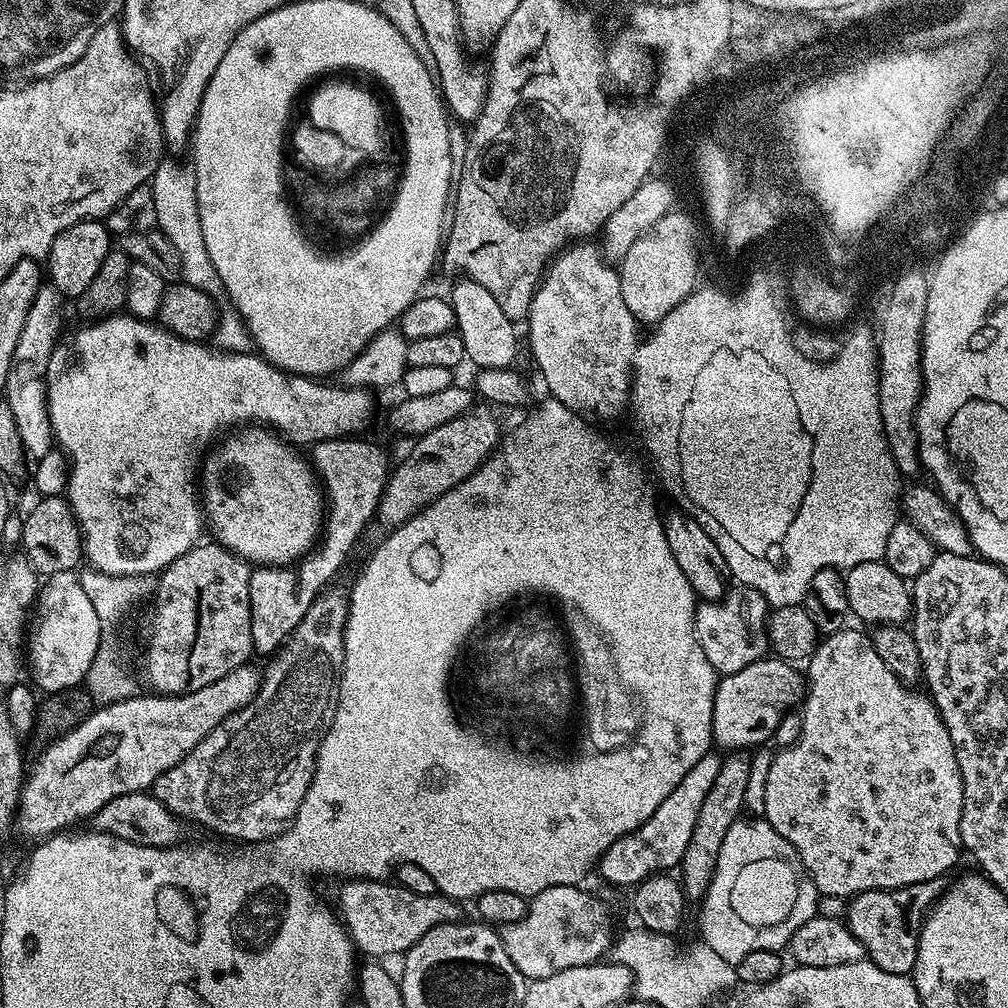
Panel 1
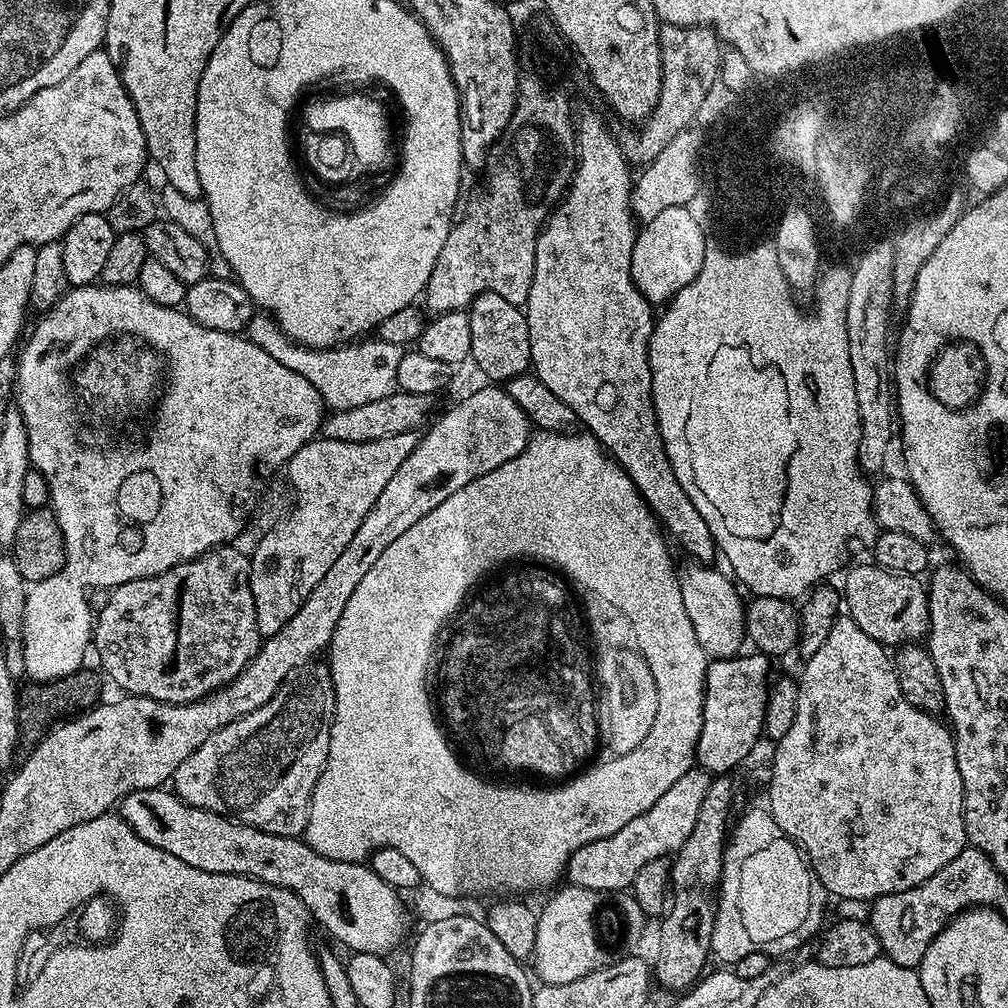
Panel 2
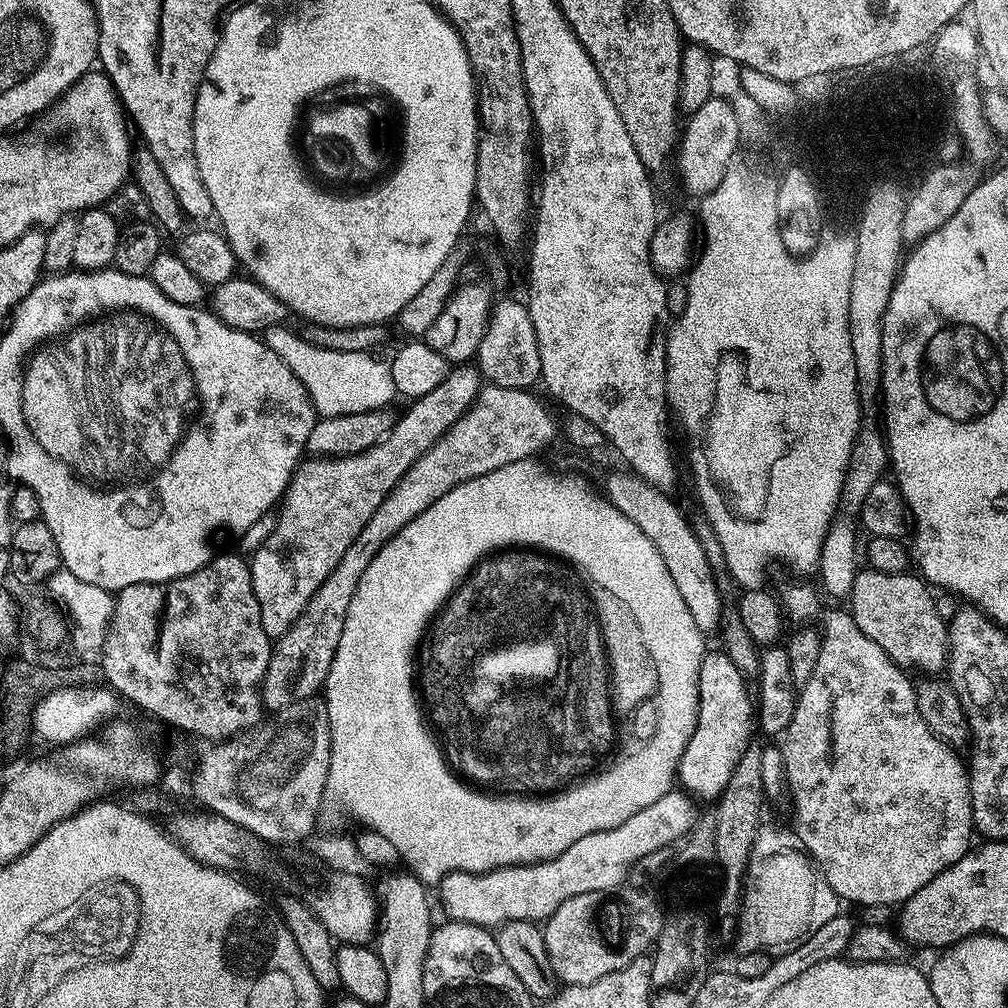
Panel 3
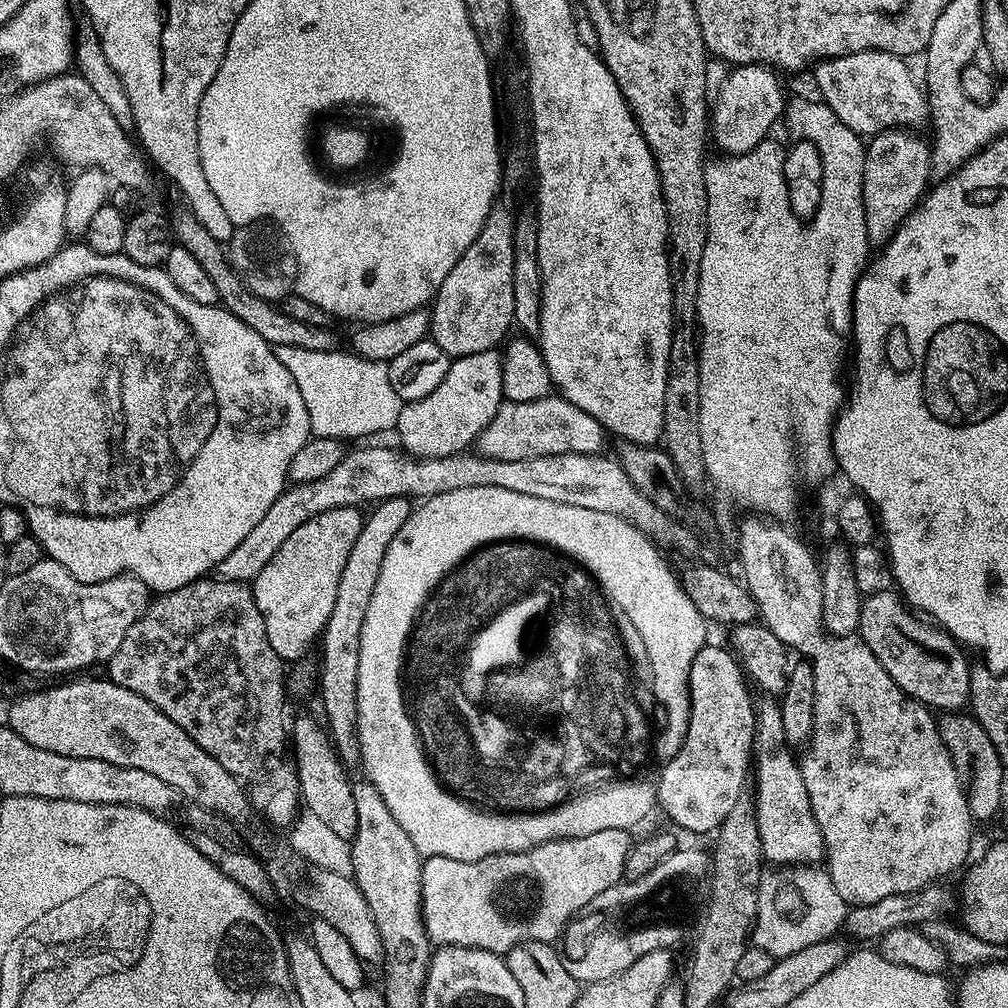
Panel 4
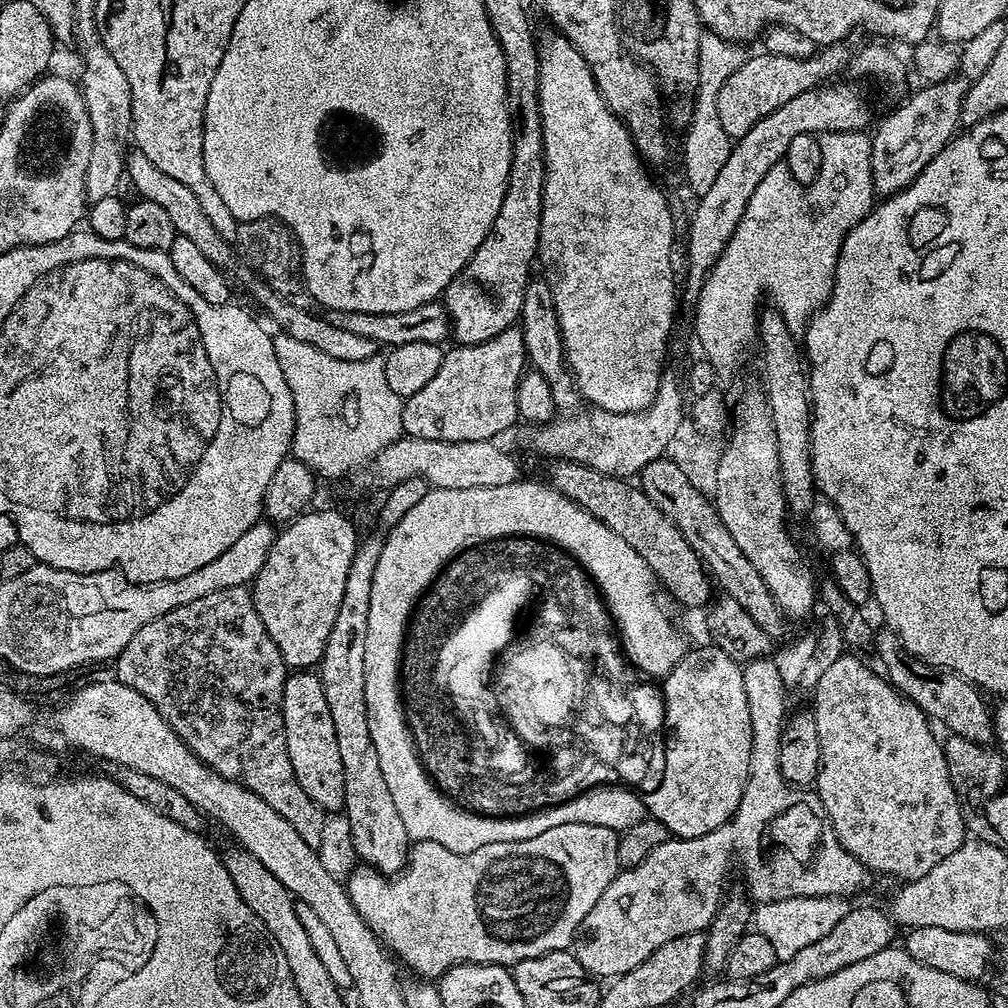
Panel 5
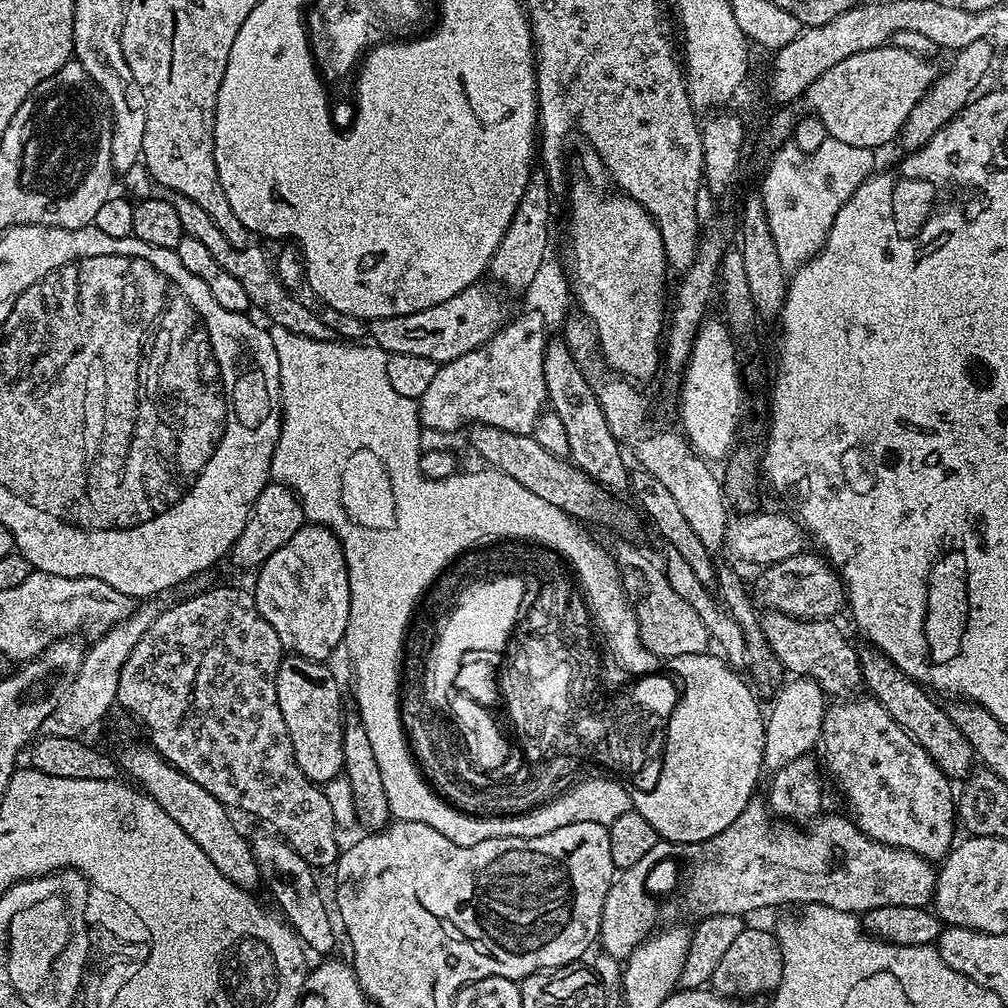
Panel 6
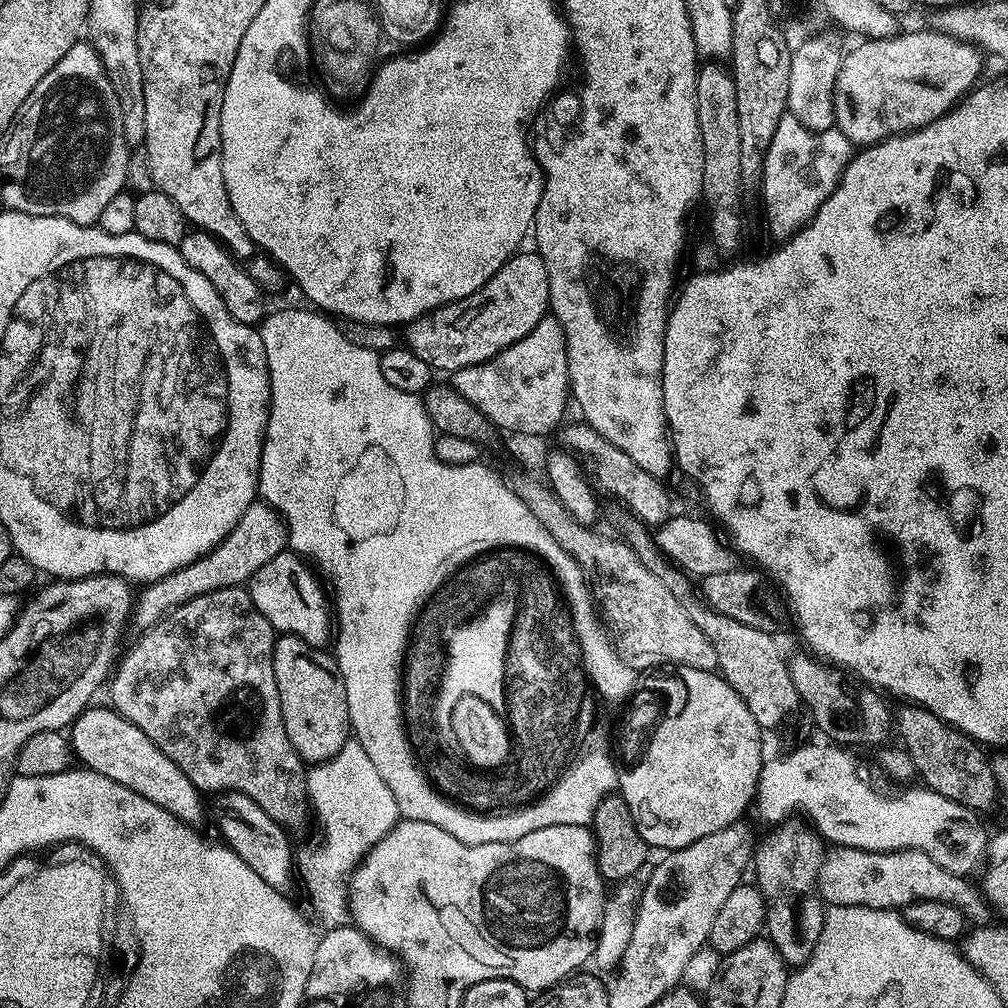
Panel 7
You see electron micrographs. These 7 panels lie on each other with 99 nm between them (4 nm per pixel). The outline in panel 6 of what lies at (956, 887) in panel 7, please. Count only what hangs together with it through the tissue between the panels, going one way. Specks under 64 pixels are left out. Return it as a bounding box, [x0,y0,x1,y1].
[682,802,937,918]

